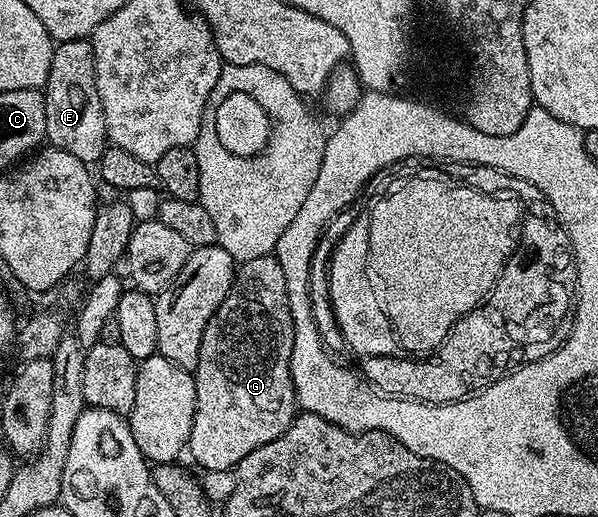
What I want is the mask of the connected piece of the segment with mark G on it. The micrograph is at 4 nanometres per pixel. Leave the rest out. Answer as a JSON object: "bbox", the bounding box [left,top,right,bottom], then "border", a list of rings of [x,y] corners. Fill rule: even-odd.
{"bbox":[187,255,298,472],"border":[[[275,255],[254,258],[253,260],[243,261],[236,269],[236,277],[232,283],[230,294],[218,306],[216,315],[210,318],[206,330],[202,334],[202,342],[198,350],[198,362],[194,369],[194,379],[196,381],[196,409],[194,410],[194,426],[188,439],[187,451],[192,452],[192,456],[208,472],[224,472],[235,469],[236,465],[246,458],[258,446],[266,446],[266,442],[274,442],[281,434],[291,426],[293,420],[298,415],[298,405],[296,403],[296,391],[294,382],[290,374],[290,354],[294,350],[294,322],[290,314],[288,305],[288,295],[286,294],[286,274],[282,274],[282,266],[278,266]]]}

